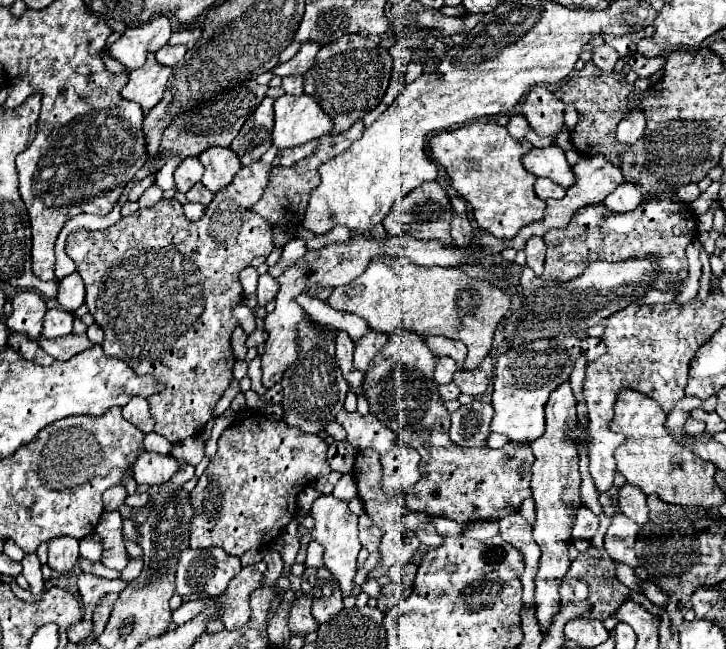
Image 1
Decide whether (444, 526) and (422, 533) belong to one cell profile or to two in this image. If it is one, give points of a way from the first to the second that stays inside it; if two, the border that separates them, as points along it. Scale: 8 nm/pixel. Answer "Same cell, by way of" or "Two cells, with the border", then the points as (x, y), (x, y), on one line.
Two cells, with the border (430, 525), (433, 525), (435, 527), (435, 530), (437, 531), (437, 534), (440, 534), (444, 539)

